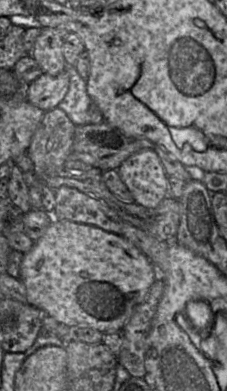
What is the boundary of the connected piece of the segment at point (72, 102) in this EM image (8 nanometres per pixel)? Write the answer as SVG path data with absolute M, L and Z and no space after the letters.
M67 65L65 71L69 75L69 88L66 96L57 107L62 109L76 125L91 123L89 107L92 103L87 93L87 81L78 73L75 65Z

